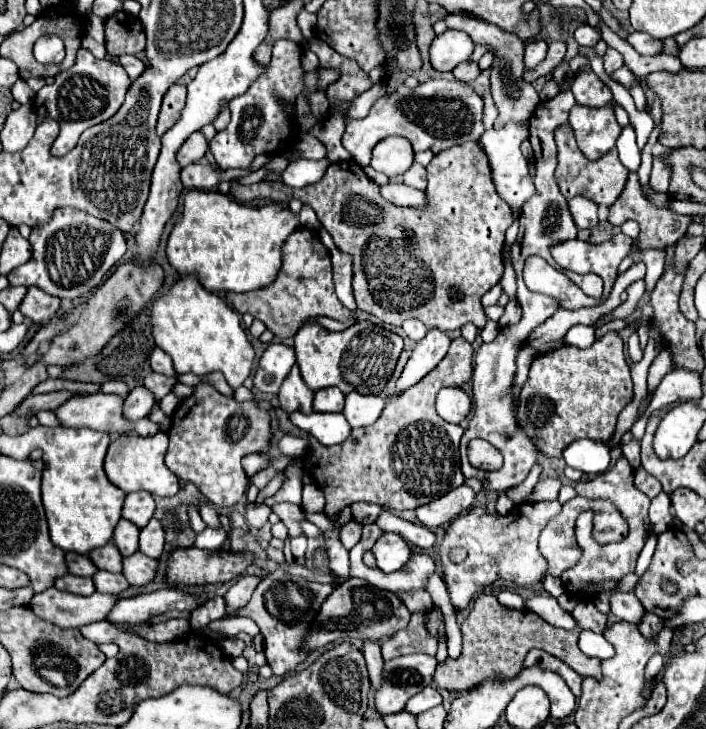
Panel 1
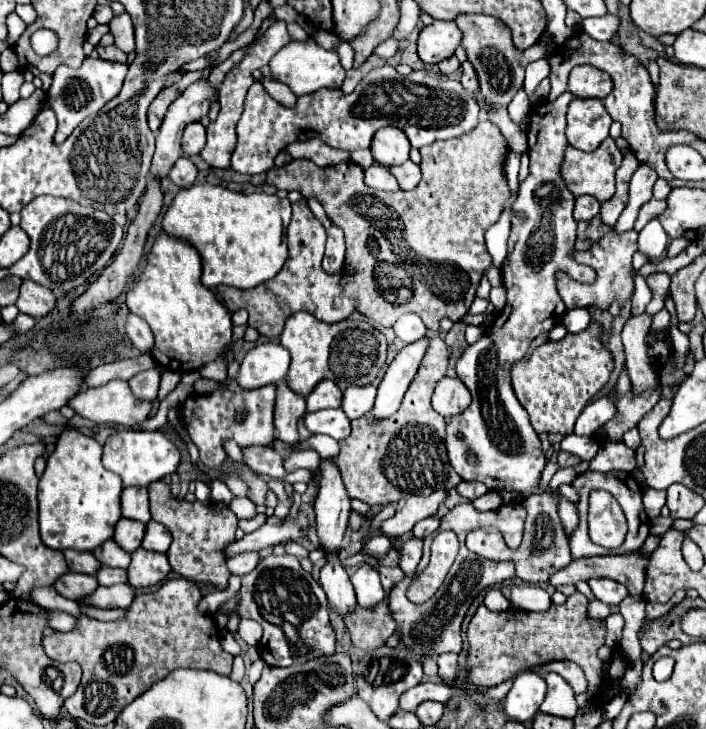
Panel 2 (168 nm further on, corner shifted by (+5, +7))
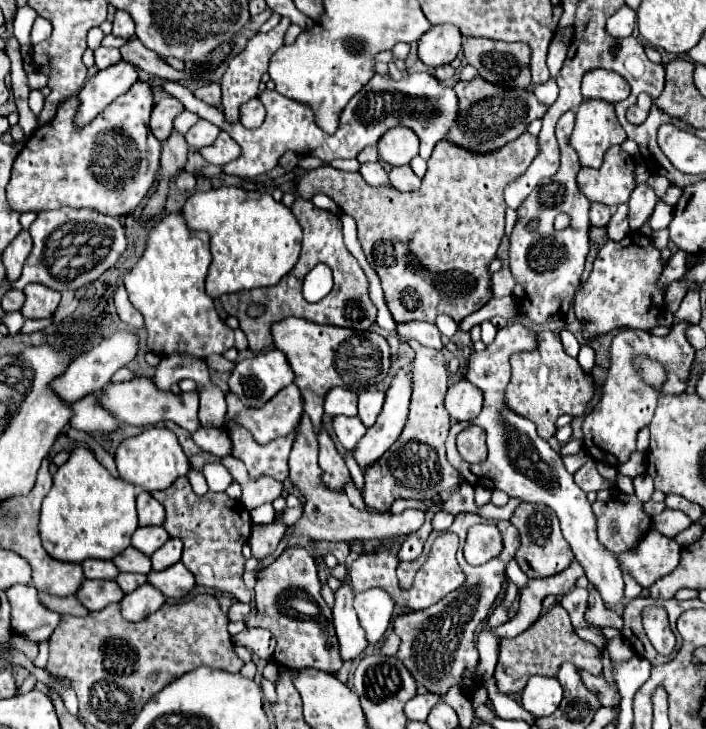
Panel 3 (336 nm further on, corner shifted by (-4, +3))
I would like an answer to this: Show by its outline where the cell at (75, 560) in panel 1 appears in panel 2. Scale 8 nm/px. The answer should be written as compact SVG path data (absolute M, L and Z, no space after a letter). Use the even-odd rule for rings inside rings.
M66 549L64 557L68 561L70 571L76 573L84 573L84 575L96 575L96 571L102 567L102 563L90 553L90 551L74 551L74 549Z

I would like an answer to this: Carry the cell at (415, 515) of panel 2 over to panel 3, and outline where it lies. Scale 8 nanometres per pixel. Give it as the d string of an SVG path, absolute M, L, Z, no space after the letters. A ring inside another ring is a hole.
M307 413L301 415L301 421L295 429L295 443L289 455L289 479L291 483L303 493L305 505L303 515L299 521L291 527L287 527L287 533L291 537L307 537L313 543L321 541L369 541L369 539L395 539L395 537L407 537L415 533L425 523L425 511L421 509L405 509L399 515L393 513L379 513L379 511L359 511L355 509L345 493L329 491L321 481L321 469L317 463L317 439L313 435L313 425Z

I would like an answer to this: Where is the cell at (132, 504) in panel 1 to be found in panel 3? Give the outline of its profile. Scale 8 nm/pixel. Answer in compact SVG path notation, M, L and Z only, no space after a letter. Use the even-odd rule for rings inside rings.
M141 491L137 495L137 513L139 513L139 525L161 525L165 521L165 509L163 505L147 491Z

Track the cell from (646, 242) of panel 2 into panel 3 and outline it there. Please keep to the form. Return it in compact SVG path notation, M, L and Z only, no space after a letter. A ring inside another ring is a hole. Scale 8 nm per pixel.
M659 201L657 207L655 207L655 211L653 211L653 215L651 215L651 221L649 221L651 223L651 229L653 231L665 229L669 225L671 217L673 217L673 207L669 207L663 201Z

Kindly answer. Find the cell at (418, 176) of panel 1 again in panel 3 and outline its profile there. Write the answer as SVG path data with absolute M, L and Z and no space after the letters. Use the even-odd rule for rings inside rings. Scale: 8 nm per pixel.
M393 167L389 171L389 179L397 191L417 191L421 187L421 179L413 173L413 169L407 167Z

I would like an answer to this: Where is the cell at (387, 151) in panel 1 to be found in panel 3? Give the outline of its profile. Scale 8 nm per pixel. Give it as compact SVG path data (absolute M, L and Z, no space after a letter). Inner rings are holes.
M389 129L377 145L379 157L389 165L409 165L419 151L419 137L411 129Z

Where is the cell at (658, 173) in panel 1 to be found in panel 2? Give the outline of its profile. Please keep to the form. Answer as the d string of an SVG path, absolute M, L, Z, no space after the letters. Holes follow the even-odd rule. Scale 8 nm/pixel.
M640 165L636 169L636 173L632 175L632 181L630 181L630 193L628 193L628 203L626 203L626 209L622 211L614 231L618 233L626 233L632 229L636 217L638 217L638 211L640 207L652 199L652 185L656 183L658 175L654 173L654 169L650 169L648 165Z

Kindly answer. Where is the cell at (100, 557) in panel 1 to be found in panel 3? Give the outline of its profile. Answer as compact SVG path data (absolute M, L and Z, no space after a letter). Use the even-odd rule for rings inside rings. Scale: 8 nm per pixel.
M127 547L113 559L115 567L119 571L129 571L129 573L149 573L151 571L151 559L137 551L135 547Z

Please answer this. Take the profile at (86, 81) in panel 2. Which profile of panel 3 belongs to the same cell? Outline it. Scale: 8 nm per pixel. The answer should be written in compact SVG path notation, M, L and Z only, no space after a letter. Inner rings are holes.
M117 63L103 71L97 71L87 79L85 87L79 91L79 107L73 117L77 129L89 125L113 99L125 95L137 81L137 69L131 63Z

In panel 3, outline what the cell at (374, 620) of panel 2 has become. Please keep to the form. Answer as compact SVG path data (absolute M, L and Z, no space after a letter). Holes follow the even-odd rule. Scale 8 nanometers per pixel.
M393 631L393 633L389 633L389 637L385 639L385 643L383 643L383 647L381 647L381 653L383 655L395 655L397 653L397 649L399 649L399 637L397 637L397 633Z

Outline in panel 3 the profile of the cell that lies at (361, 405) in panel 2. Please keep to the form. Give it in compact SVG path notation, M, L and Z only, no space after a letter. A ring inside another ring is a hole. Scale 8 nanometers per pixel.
M367 389L363 393L359 393L359 419L363 421L365 427L371 427L377 419L377 415L381 413L381 405L383 405L385 395L379 389Z

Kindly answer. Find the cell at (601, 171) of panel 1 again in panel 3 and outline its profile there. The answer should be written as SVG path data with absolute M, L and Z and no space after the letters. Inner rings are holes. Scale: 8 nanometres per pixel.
M613 145L605 153L603 165L599 169L581 167L577 175L577 185L589 201L613 207L629 201L629 195L635 189L633 175L633 159L619 145Z

